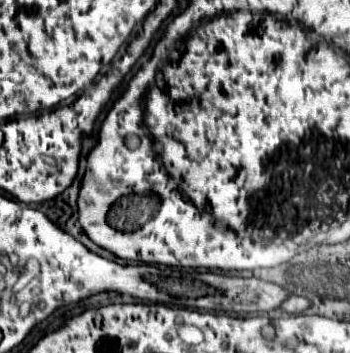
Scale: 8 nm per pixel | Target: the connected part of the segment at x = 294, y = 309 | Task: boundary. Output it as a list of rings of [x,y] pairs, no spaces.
[[[294,295],[290,297],[290,301],[286,301],[286,305],[282,305],[282,309],[288,313],[304,313],[308,307],[310,307],[310,299],[304,295]]]

